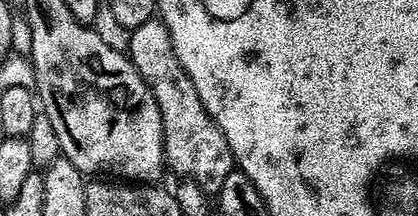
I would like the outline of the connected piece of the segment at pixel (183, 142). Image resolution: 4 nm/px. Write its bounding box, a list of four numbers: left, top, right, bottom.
[127,16,234,192]

